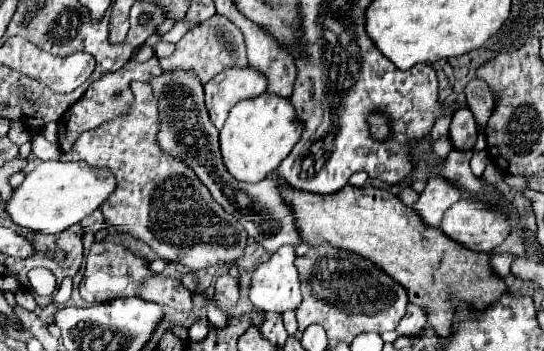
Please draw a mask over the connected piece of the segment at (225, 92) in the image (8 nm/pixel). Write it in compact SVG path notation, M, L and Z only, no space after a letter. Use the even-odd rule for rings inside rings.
M231 67L217 73L205 85L205 103L211 115L211 121L217 129L223 127L227 113L241 99L251 99L267 91L267 83L261 73L249 67Z

